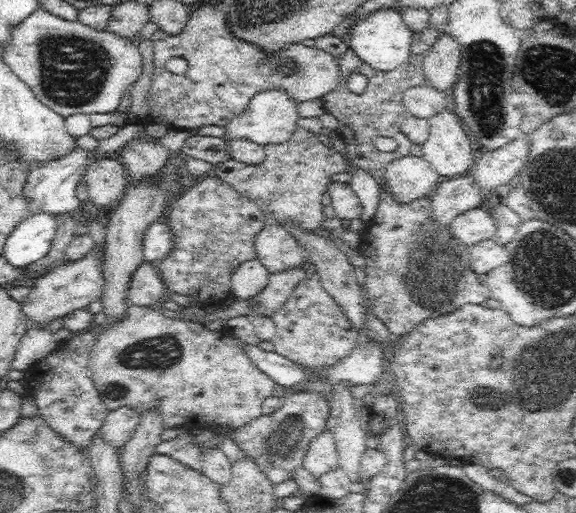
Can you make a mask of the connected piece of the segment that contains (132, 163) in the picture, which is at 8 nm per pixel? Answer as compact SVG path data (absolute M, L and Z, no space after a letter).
M137 139L127 143L123 148L120 148L117 152L117 157L127 170L129 182L141 183L146 179L157 179L163 170L163 166L167 164L167 158L172 154L167 147L155 142L143 141L143 139Z

